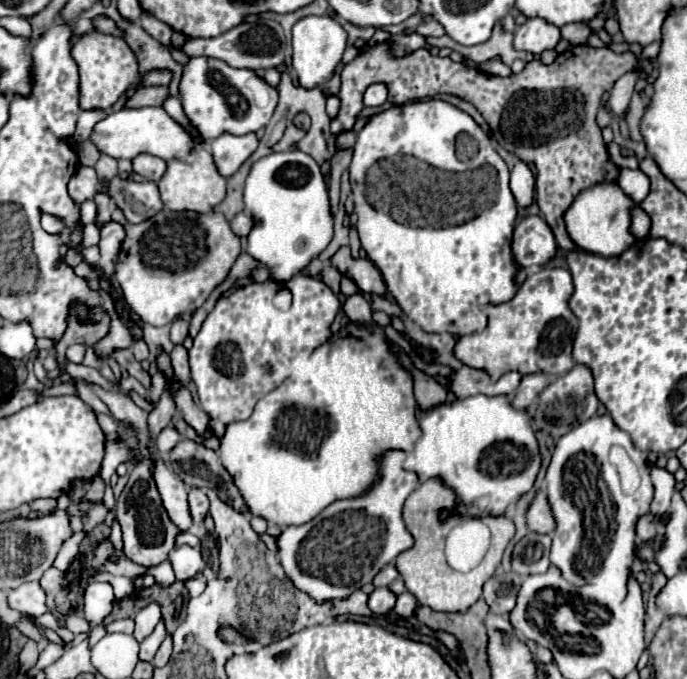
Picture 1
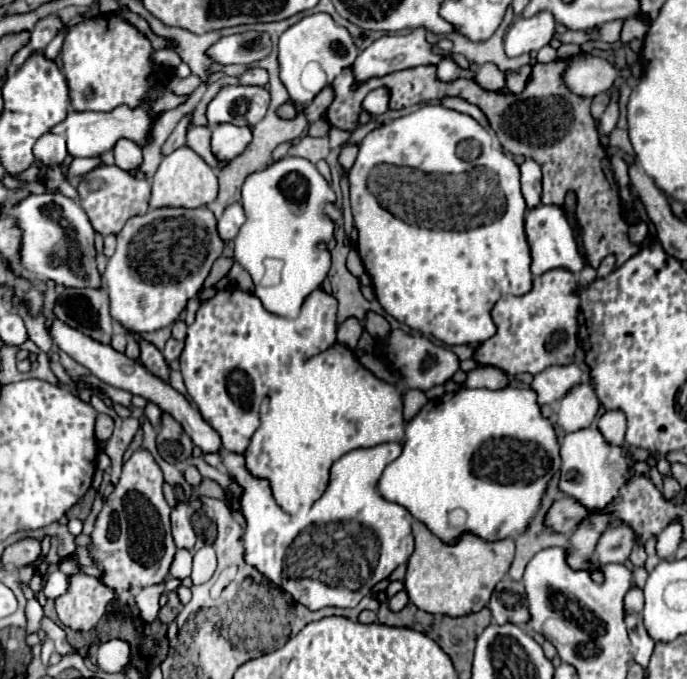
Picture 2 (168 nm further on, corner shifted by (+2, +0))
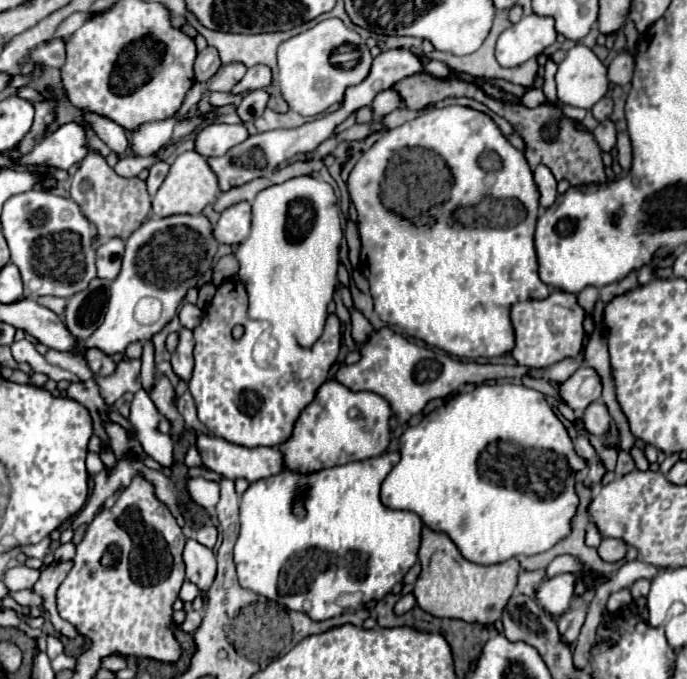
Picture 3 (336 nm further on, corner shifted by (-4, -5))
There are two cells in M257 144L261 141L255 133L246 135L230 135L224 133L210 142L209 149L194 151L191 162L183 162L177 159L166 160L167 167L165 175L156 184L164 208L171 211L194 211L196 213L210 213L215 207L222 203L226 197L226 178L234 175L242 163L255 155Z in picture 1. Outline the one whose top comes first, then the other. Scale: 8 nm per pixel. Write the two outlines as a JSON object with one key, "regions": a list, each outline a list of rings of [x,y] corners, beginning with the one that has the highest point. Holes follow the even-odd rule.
{"regions":[[[[224,133],[210,142],[209,150],[220,175],[229,178],[242,163],[255,155],[253,151],[257,149],[257,144],[260,147],[261,141],[255,133],[240,136]]],[[[209,149],[194,151],[191,162],[177,159],[166,160],[165,175],[156,184],[164,208],[171,211],[194,211],[196,213],[210,213],[222,203],[226,197],[226,177],[220,175],[215,166]]]]}

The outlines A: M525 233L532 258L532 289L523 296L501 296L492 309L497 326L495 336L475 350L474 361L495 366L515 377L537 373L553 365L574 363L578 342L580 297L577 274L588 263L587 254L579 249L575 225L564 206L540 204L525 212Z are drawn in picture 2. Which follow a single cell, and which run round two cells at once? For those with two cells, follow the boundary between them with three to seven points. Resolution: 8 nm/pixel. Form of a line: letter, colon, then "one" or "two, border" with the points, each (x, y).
A: two, border (576, 275), (566, 268), (559, 267), (547, 270), (533, 277)

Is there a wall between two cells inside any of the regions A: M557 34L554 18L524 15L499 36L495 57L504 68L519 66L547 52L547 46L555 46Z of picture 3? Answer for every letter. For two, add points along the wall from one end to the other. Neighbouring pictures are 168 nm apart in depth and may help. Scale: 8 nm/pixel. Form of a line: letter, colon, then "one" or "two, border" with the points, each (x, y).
A: one

